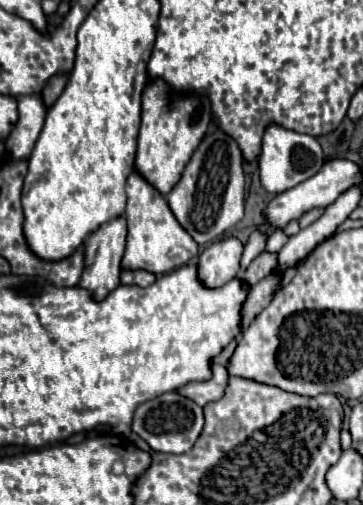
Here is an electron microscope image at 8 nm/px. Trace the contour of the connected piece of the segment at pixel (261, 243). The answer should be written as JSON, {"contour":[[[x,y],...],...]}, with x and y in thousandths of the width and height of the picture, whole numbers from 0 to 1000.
{"contour":[[[716,453],[694,457],[694,465],[683,469],[683,481],[678,481],[678,489],[672,489],[672,505],[667,505],[667,533],[678,533],[678,529],[694,521],[694,513],[711,509],[711,505],[727,497],[733,477],[738,477],[738,465],[733,465],[727,457],[716,457]]]}

